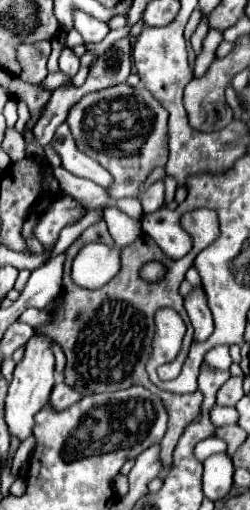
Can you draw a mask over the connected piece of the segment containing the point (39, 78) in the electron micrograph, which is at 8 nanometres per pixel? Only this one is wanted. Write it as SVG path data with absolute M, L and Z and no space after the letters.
M50 41L16 45L16 61L22 67L20 79L26 83L42 83L48 75L46 61L50 55Z

